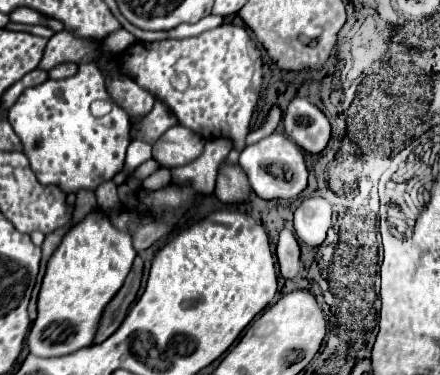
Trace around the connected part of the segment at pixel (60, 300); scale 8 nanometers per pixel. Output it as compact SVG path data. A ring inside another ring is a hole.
M101 210L75 224L47 264L39 292L39 316L27 336L29 352L39 358L53 358L93 346L101 314L123 286L135 256L131 236L115 230Z

